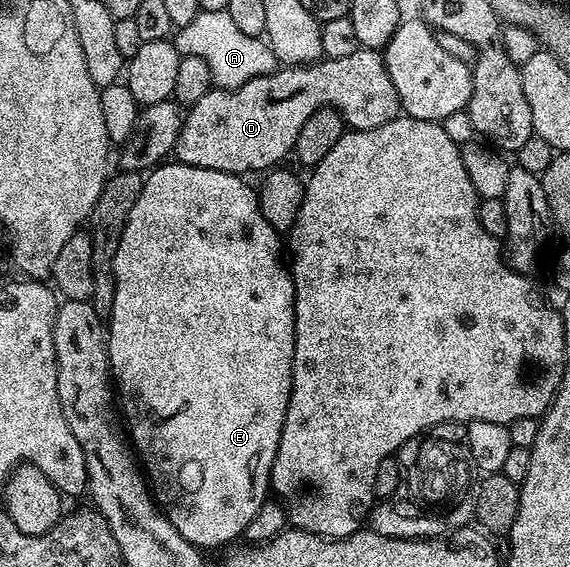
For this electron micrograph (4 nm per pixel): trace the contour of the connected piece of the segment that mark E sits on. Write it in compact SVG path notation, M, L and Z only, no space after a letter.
M163 162L163 163L160 163L160 164L159 164L159 165L158 165L158 166L155 166L155 167L152 167L152 168L151 168L151 169L150 169L150 171L148 171L148 172L147 172L147 173L146 173L146 176L145 176L145 179L144 179L144 181L143 181L143 189L142 189L142 190L141 190L141 198L137 198L137 202L136 202L136 204L134 204L134 205L133 205L133 210L132 210L132 211L131 211L131 212L130 212L130 213L129 213L129 222L125 222L125 230L124 230L124 231L123 231L123 233L122 233L122 234L121 234L121 238L120 238L120 239L119 239L119 241L118 241L118 242L117 242L117 254L116 254L116 255L115 255L115 257L114 257L114 258L113 258L113 266L112 266L112 267L111 267L111 274L112 274L112 276L114 276L114 277L115 277L115 289L114 289L114 290L113 290L113 306L112 306L112 307L111 307L111 310L110 310L110 313L109 313L109 319L108 319L108 320L107 320L107 321L106 321L106 324L105 324L105 327L106 327L106 329L107 329L107 362L108 362L108 365L109 365L109 367L110 367L110 369L111 369L111 375L112 375L112 377L113 377L113 388L114 388L114 391L115 391L115 392L116 392L116 393L117 393L117 404L118 404L118 407L119 407L119 408L120 408L120 409L121 409L121 416L122 416L122 419L123 419L123 420L124 420L124 421L125 421L125 428L126 428L126 431L127 431L127 432L128 432L128 433L129 433L129 439L130 439L130 441L131 441L131 443L132 443L132 445L133 445L133 448L134 448L134 451L135 451L135 452L136 452L136 453L137 453L137 456L138 456L138 459L139 459L139 460L140 460L140 461L141 461L141 467L142 467L142 469L143 469L143 471L144 471L144 473L145 473L145 479L146 479L146 481L147 481L147 483L148 483L148 485L149 485L149 487L150 487L150 490L151 490L151 495L152 495L152 496L154 496L154 497L155 497L155 502L156 502L156 504L158 504L158 505L159 505L159 507L160 507L160 508L162 508L162 509L163 509L163 512L164 512L164 514L165 514L165 515L167 515L167 517L168 517L168 518L169 518L169 522L170 522L170 523L171 523L171 525L173 525L173 527L175 527L175 529L176 529L176 530L177 530L177 534L181 534L181 538L185 538L185 539L186 539L186 540L187 540L187 541L188 541L188 542L189 542L189 543L190 543L190 544L194 544L194 545L195 545L195 547L196 547L196 548L198 548L198 549L200 549L200 550L208 550L208 549L207 549L207 548L219 548L219 547L221 547L221 546L222 546L222 544L227 544L227 543L228 543L228 544L227 544L227 545L230 545L230 544L231 544L231 543L232 543L232 542L235 542L235 541L231 541L231 542L230 542L230 540L235 540L235 539L237 539L237 538L238 538L238 536L240 536L240 537L242 537L242 536L243 536L243 535L244 535L244 533L246 533L246 531L247 531L247 527L248 527L248 526L249 526L249 522L253 522L253 514L257 514L257 510L261 510L261 506L262 506L262 505L263 505L263 504L266 504L266 503L268 503L268 500L269 500L269 489L270 489L270 486L271 486L271 467L272 467L272 466L273 466L273 458L274 458L274 457L275 457L275 455L276 455L276 454L277 454L277 446L278 446L278 445L279 445L279 443L280 443L280 442L281 442L281 430L282 430L282 429L283 429L283 423L284 423L284 422L285 422L285 414L286 414L286 413L287 413L287 407L288 407L288 406L289 406L289 398L290 398L290 397L291 397L291 379L292 379L292 378L293 378L293 354L294 354L294 353L295 353L295 287L294 287L294 286L293 286L293 282L292 282L292 281L291 281L291 273L290 273L290 271L288 271L288 269L287 269L287 268L286 268L286 267L285 267L285 260L284 260L284 257L283 257L283 260L282 260L282 258L281 258L281 257L279 257L279 240L281 240L281 236L280 236L280 233L278 233L278 232L276 232L276 230L275 230L275 228L274 228L274 227L273 227L273 226L269 226L269 222L268 222L268 221L267 221L267 219L266 219L266 218L265 218L265 214L261 214L261 206L260 206L260 205L259 205L259 198L258 198L258 195L257 195L257 192L256 192L256 189L255 189L255 188L254 188L254 187L252 187L252 185L251 185L251 188L250 188L250 186L249 186L249 185L247 185L247 184L246 184L246 182L245 182L245 181L243 181L243 180L246 180L246 179L244 179L244 177L243 177L243 176L242 176L242 175L239 175L239 174L236 174L236 173L233 173L233 172L222 172L222 171L221 171L221 170L209 170L209 169L208 169L208 168L202 168L202 167L201 167L201 166L189 166L189 165L188 165L188 164L180 164L180 163L178 163L178 162Z

